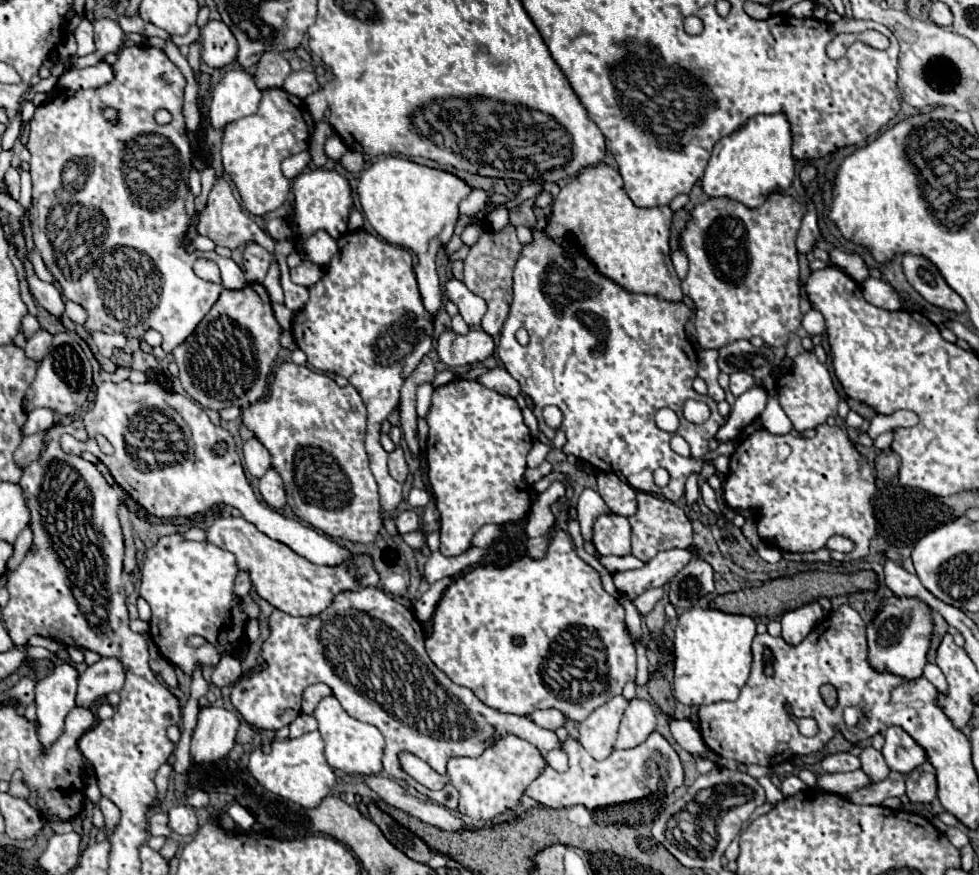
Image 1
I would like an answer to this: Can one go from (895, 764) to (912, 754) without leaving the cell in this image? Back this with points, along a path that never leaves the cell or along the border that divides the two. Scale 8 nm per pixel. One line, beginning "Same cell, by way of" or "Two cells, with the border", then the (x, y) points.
Same cell, by way of (898, 765)

